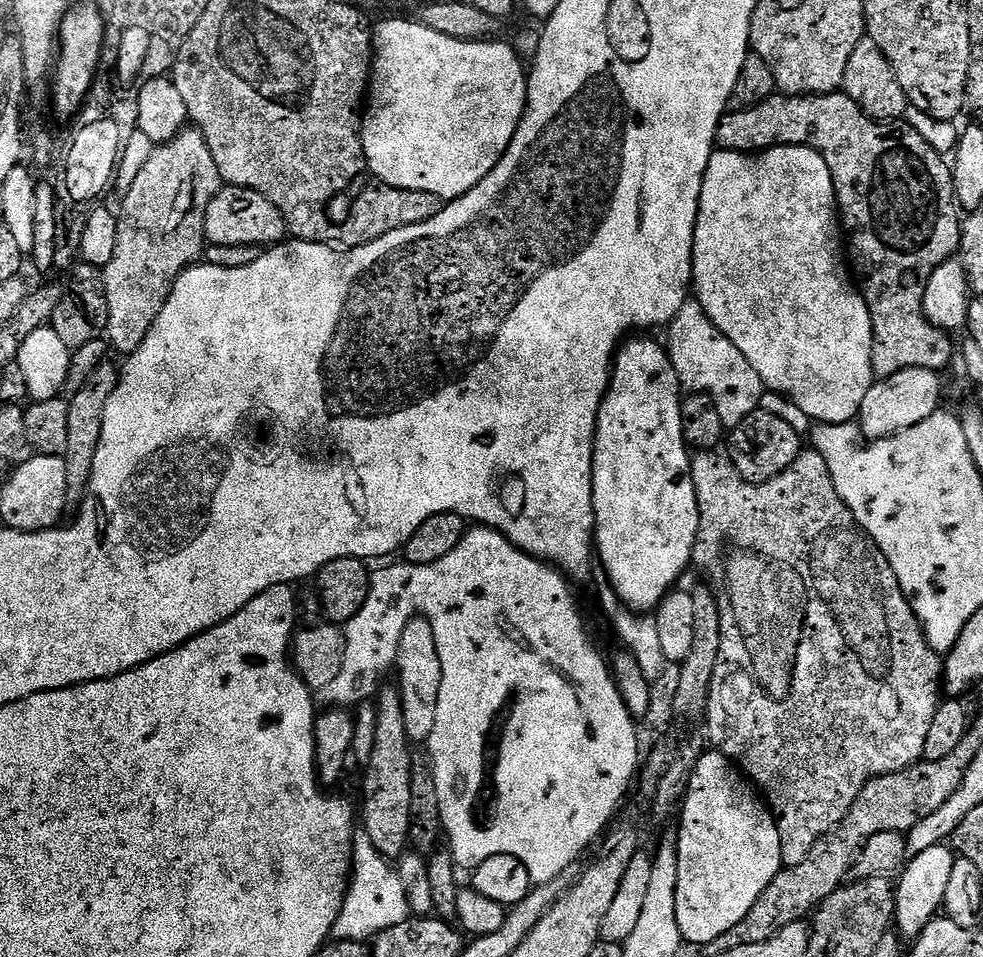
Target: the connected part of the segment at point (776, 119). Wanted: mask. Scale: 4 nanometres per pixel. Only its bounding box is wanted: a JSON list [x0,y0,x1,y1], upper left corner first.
[716,90,962,378]

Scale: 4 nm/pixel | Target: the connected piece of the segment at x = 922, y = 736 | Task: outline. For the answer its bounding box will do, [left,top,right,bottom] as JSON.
[691,450,942,868]

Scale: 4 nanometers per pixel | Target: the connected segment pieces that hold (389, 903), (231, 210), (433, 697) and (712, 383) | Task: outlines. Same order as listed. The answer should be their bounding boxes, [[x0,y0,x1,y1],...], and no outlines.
[[332,834,409,941],[204,187,289,246],[394,616,444,742],[666,298,765,429]]

